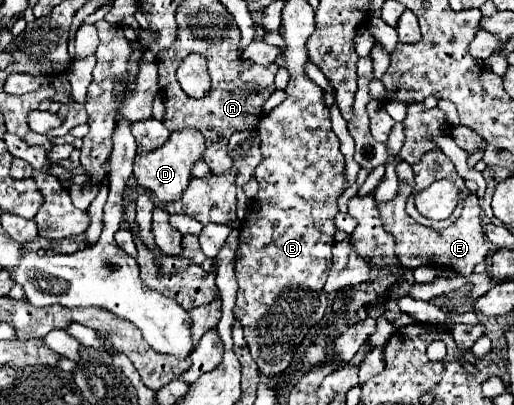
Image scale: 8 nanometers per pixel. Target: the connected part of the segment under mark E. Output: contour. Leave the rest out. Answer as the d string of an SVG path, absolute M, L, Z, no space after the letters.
M400 161L396 165L396 173L400 179L400 191L398 197L388 201L388 203L380 203L380 219L384 223L384 229L396 239L396 257L400 259L400 263L408 269L420 267L420 265L428 265L428 267L440 267L440 269L454 269L460 275L470 275L474 271L474 267L478 263L482 263L488 257L488 239L484 235L484 227L480 221L480 203L478 197L474 193L470 193L464 199L464 209L462 215L446 229L432 229L432 227L424 227L420 223L416 223L406 211L406 199L412 193L414 187L414 175L412 175L412 167L406 161Z

